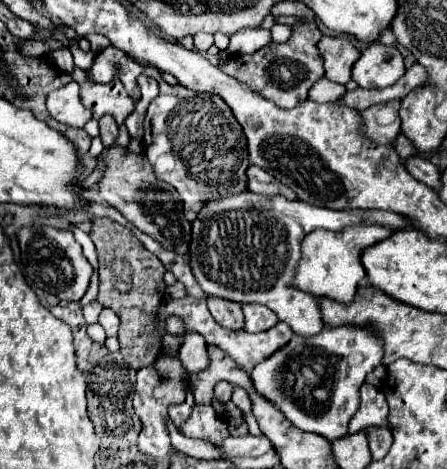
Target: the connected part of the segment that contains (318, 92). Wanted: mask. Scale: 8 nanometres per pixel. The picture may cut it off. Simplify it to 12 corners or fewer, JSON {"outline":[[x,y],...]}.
{"outline":[[320,79],[308,99],[330,103],[342,99],[344,85]]}

